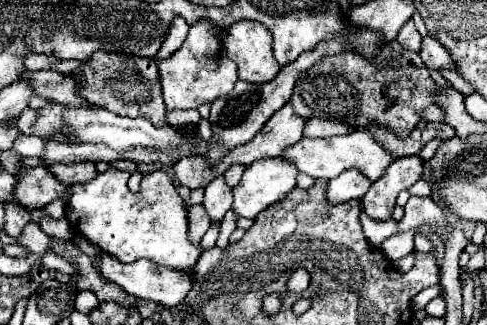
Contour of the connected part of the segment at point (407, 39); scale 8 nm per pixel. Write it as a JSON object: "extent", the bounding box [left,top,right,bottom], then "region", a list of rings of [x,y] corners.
{"extent":[397,19,421,51],"region":[[[409,19],[409,21],[401,27],[401,31],[399,31],[399,35],[397,35],[397,43],[399,43],[403,49],[407,49],[407,51],[419,51],[419,47],[421,47],[421,35],[419,35],[419,31],[415,29],[413,19]]]}

